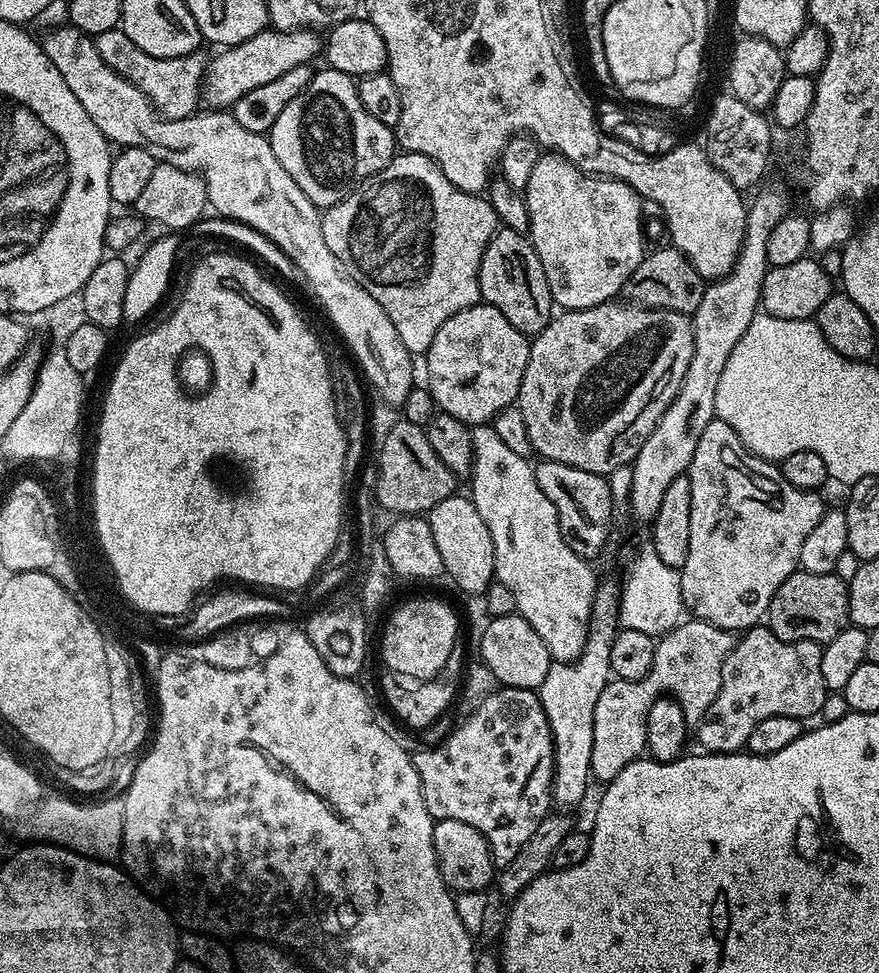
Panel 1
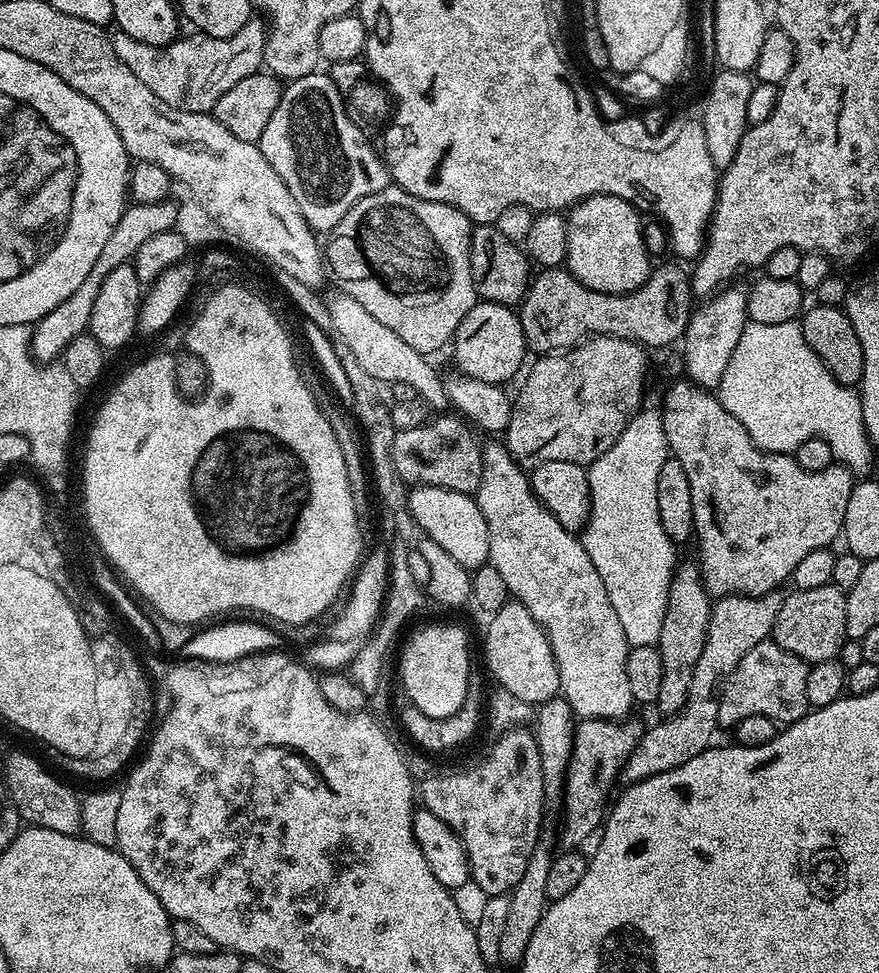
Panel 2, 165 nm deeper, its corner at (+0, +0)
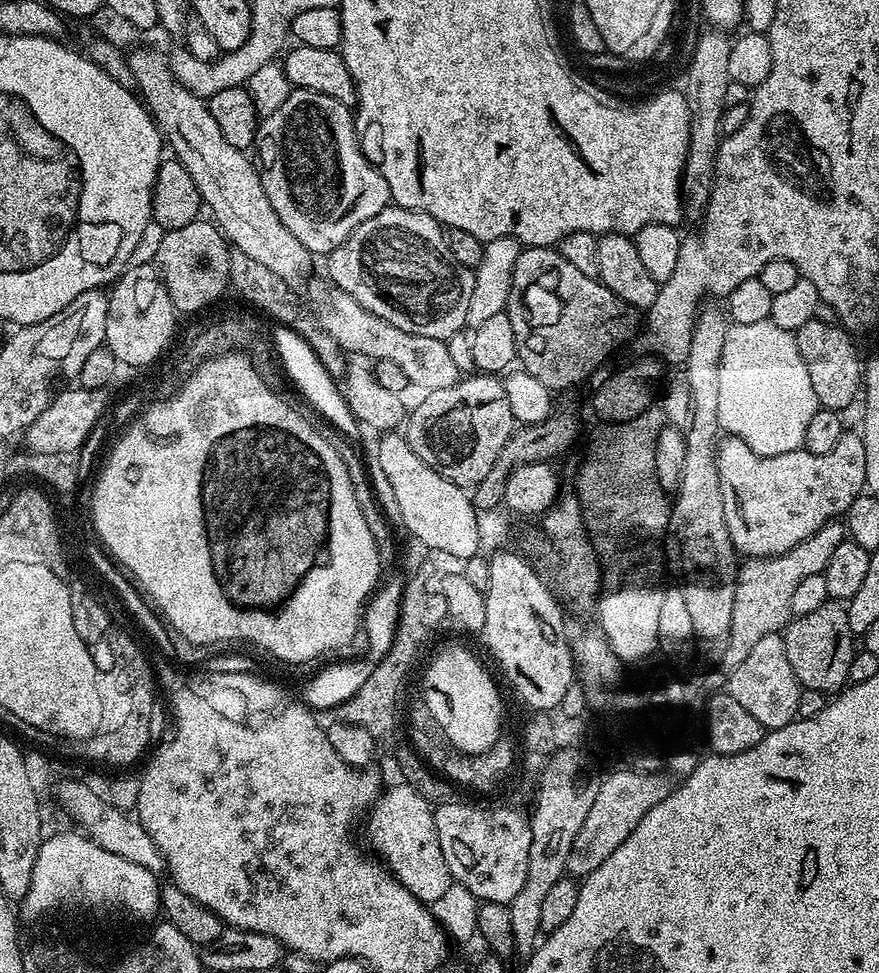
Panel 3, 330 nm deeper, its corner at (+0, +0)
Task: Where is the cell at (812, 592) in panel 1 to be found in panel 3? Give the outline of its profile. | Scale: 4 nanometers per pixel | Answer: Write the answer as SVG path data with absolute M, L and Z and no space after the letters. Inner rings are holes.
M829 602L818 606L818 610L810 610L810 614L802 614L788 621L788 627L782 633L786 646L786 659L798 678L801 688L809 688L825 694L836 694L848 684L850 662L858 648L854 646L854 637L850 630L850 618L847 607L840 602Z

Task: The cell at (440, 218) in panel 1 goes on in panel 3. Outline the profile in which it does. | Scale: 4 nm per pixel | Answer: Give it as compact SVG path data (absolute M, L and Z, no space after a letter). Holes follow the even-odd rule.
M389 206L384 208L378 214L374 214L374 218L370 218L366 222L362 222L348 237L346 242L342 242L342 246L338 246L333 252L327 253L328 260L328 276L335 287L345 291L354 300L358 301L366 310L372 311L378 318L385 319L391 326L396 326L400 330L408 331L412 335L425 335L429 338L451 341L452 335L467 325L467 310L470 303L471 291L474 290L473 269L463 268L461 264L456 263L455 258L450 254L450 250L446 246L446 238L444 237L445 229L434 218L430 218L430 214L425 212L415 212L412 208L398 208Z

